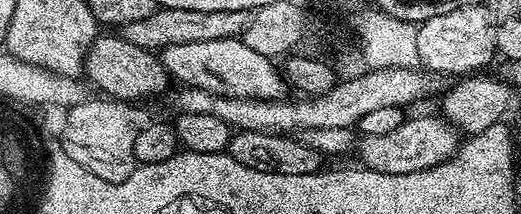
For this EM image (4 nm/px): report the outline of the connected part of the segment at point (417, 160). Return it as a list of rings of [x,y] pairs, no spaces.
[[[411,118],[401,124],[401,128],[393,128],[393,132],[380,134],[364,133],[358,139],[357,157],[362,165],[373,172],[382,174],[408,174],[421,172],[425,168],[433,168],[454,156],[459,148],[461,135],[446,118]]]

